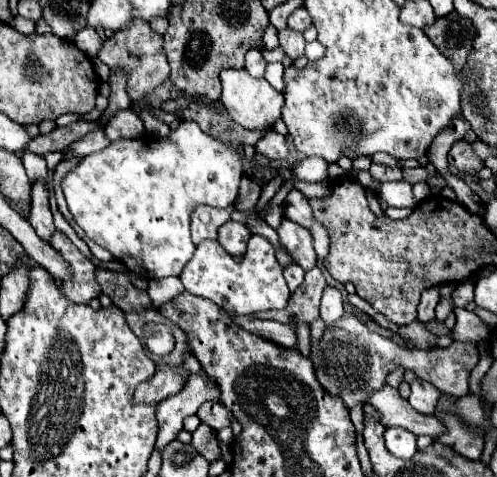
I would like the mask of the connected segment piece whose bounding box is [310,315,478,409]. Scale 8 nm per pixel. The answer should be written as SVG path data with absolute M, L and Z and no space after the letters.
M344 315L332 325L326 325L322 339L318 341L316 351L310 349L310 361L322 389L330 395L340 397L348 409L362 405L370 391L376 391L384 385L384 377L396 367L414 371L418 379L430 381L446 395L462 397L468 393L470 371L478 363L478 349L474 343L452 343L446 349L408 349L400 347L388 337L372 331L356 315Z

